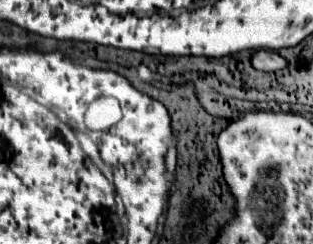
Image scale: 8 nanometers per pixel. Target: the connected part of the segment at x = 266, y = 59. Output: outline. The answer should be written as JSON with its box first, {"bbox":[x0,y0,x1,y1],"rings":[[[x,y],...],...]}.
{"bbox":[251,51,289,71],"rings":[[[257,51],[251,59],[253,67],[259,71],[279,71],[285,69],[289,63],[275,51]]]}

